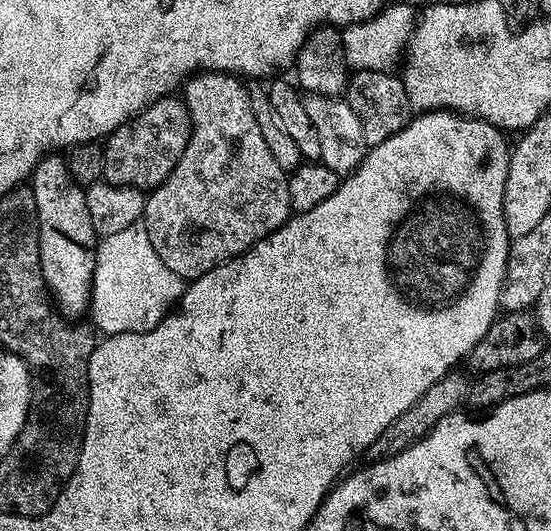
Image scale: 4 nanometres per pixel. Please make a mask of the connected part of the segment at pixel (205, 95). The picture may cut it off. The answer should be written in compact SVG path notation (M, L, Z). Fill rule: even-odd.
M199 72L186 79L184 83L184 101L190 113L190 139L168 180L160 184L156 189L146 194L146 207L141 216L141 223L148 232L148 240L152 240L152 248L156 248L156 256L176 272L184 280L193 280L204 276L212 268L240 256L246 250L251 250L260 240L264 240L272 232L276 232L292 216L290 201L288 200L288 174L287 171L276 164L272 157L272 151L268 149L268 144L264 144L264 135L260 133L260 124L256 124L256 116L252 116L252 104L250 103L250 90L244 85L241 77L233 74L219 74L217 72Z

